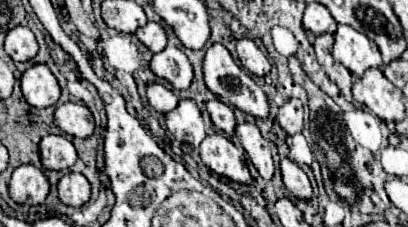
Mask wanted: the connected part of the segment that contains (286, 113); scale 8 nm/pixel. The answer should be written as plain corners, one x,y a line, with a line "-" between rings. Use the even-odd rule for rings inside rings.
288,99
278,111
278,123
288,135
296,135
304,127
304,109
300,99

